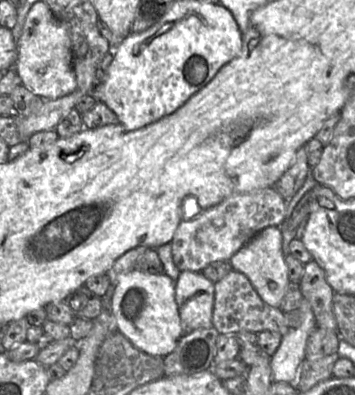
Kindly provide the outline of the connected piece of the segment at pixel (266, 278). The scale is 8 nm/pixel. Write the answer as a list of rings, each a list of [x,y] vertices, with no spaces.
[[[277,226],[267,227],[256,234],[229,260],[233,270],[243,273],[260,298],[275,308],[281,307],[290,282],[282,242],[283,236],[280,228]]]

